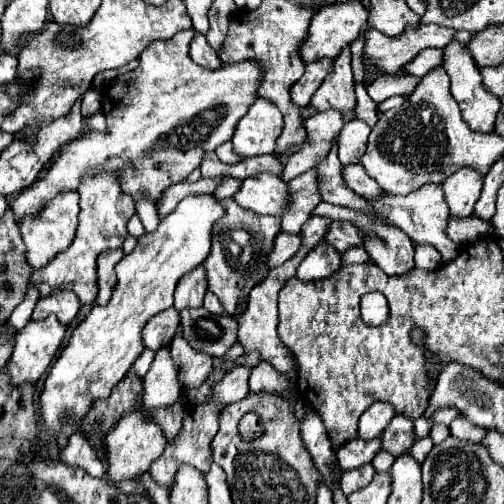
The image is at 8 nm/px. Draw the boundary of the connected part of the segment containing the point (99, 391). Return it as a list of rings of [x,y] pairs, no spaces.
[[[213,195],[187,197],[173,213],[161,219],[153,233],[143,233],[143,237],[137,239],[137,247],[117,263],[117,287],[113,289],[111,301],[105,307],[95,305],[85,321],[77,325],[43,383],[39,397],[43,431],[57,437],[65,425],[65,417],[73,423],[73,429],[79,431],[93,403],[111,395],[111,389],[127,375],[133,361],[145,349],[139,339],[143,321],[173,305],[177,281],[207,257],[211,249],[211,229],[219,217],[223,217],[223,207],[217,205]]]

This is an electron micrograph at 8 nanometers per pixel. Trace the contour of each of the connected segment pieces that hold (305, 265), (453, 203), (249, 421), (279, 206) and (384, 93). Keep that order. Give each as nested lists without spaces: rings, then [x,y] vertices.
[[[319,243],[313,247],[313,251],[309,251],[305,255],[305,259],[299,263],[297,267],[297,279],[301,281],[315,281],[315,279],[325,279],[329,277],[333,271],[337,271],[341,267],[339,261],[339,253],[335,249],[331,249],[331,245],[327,243]]]
[[[459,167],[453,175],[443,181],[445,201],[451,217],[471,215],[473,205],[479,199],[483,187],[483,175],[471,175],[471,167]]]
[[[247,413],[241,423],[239,423],[239,433],[243,439],[251,439],[251,437],[257,437],[261,433],[261,425],[259,425],[259,419],[255,419],[253,413]]]
[[[261,173],[257,177],[247,177],[241,181],[239,191],[233,199],[255,213],[279,215],[287,203],[287,185],[273,173]]]
[[[381,77],[377,79],[377,83],[367,87],[367,95],[379,105],[381,101],[385,101],[391,95],[399,95],[399,93],[411,93],[415,89],[419,79],[413,77]]]

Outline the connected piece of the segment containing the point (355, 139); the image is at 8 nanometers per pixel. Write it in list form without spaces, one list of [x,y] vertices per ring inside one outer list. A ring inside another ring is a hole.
[[[353,119],[347,121],[345,127],[339,133],[339,159],[343,163],[355,163],[355,157],[359,157],[363,145],[367,143],[367,137],[371,133],[371,127],[365,121]]]

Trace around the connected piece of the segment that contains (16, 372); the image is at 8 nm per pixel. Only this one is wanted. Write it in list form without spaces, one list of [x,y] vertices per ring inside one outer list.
[[[49,315],[43,321],[29,321],[27,327],[17,331],[9,369],[11,383],[35,383],[51,365],[65,331],[67,325],[63,325],[55,315]]]

